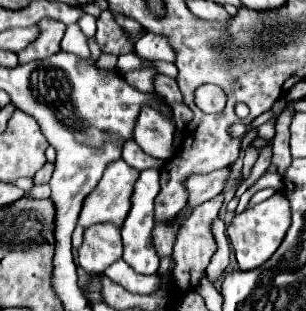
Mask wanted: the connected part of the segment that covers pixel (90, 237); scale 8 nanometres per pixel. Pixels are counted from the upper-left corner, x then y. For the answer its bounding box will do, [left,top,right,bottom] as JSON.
[78,224,122,274]

